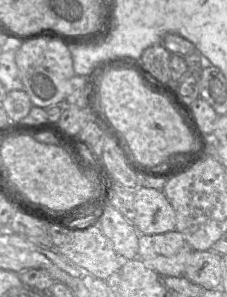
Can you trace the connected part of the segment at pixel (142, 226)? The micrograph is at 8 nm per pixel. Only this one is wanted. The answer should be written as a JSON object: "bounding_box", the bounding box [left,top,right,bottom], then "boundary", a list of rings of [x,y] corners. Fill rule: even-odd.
{"bounding_box":[133,188,175,234],"boundary":[[[136,188],[135,212],[133,225],[140,234],[161,234],[175,230],[175,212],[163,190]]]}

